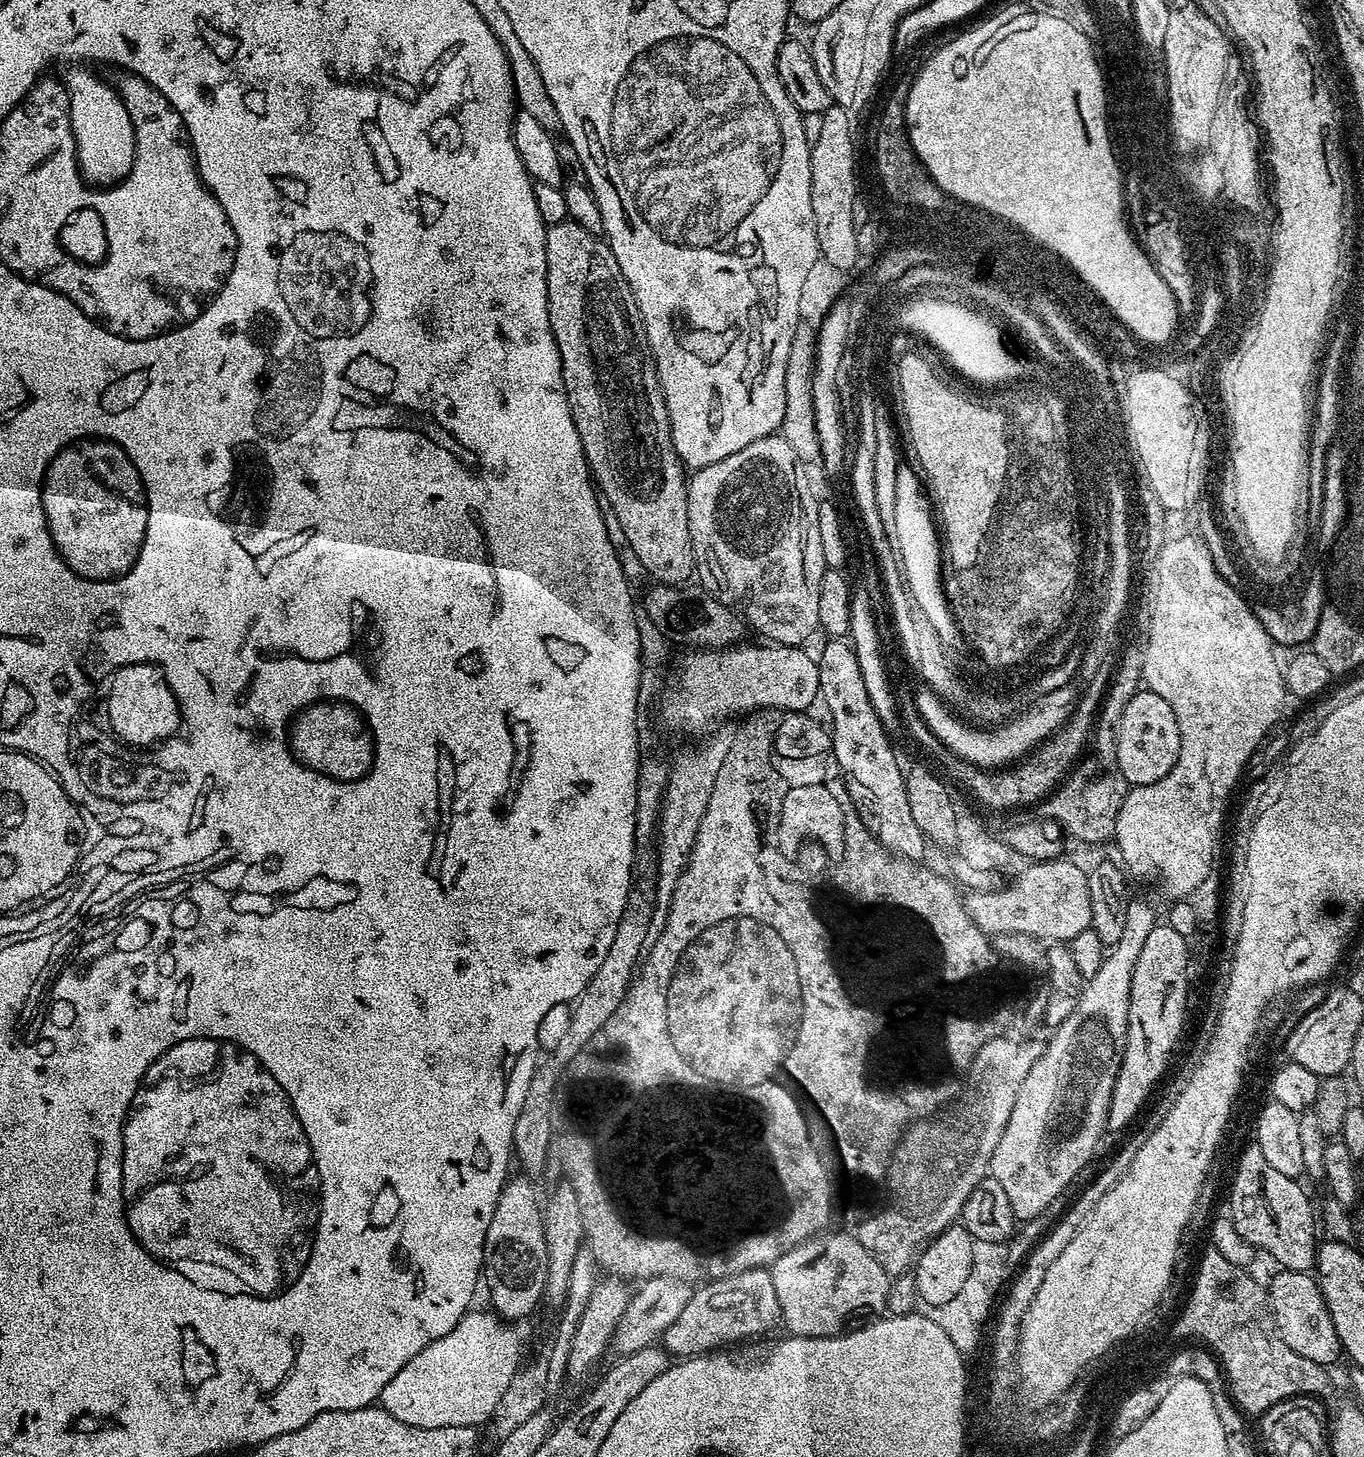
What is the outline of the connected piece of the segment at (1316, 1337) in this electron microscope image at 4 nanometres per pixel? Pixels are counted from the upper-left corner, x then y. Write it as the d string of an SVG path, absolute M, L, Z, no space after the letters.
M1280 1270L1267 1281L1266 1287L1278 1334L1282 1334L1282 1342L1286 1342L1294 1354L1302 1354L1302 1358L1310 1358L1310 1362L1325 1366L1332 1366L1336 1359L1341 1359L1340 1338L1334 1330L1317 1277L1312 1272Z

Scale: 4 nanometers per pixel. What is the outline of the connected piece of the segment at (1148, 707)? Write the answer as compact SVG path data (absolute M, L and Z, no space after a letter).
M1147 690L1136 692L1122 713L1117 740L1118 770L1129 786L1149 784L1158 782L1158 778L1166 778L1166 774L1174 770L1174 762L1178 762L1180 749L1178 718L1174 718L1170 702Z

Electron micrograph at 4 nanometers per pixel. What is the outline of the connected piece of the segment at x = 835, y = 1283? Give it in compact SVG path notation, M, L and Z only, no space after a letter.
M824 1230L819 1234L809 1234L803 1240L791 1245L770 1265L772 1281L774 1282L774 1291L778 1293L778 1306L780 1307L780 1319L783 1327L788 1327L787 1331L794 1336L835 1336L845 1331L846 1326L853 1323L852 1316L868 1316L880 1314L885 1311L885 1296L888 1295L888 1285L890 1283L889 1273L884 1271L883 1266L862 1246L862 1242L857 1240L851 1231L832 1232L833 1230Z

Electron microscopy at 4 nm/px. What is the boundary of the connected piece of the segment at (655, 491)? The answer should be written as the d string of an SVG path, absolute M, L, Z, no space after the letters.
M570 219L548 228L546 282L550 326L562 358L564 389L584 456L588 460L588 471L599 493L613 506L631 549L638 554L649 577L657 584L683 585L691 581L688 579L693 579L696 567L688 521L689 477L674 450L670 418L658 382L656 362L648 348L644 319L634 294L608 243L586 230L586 226Z

